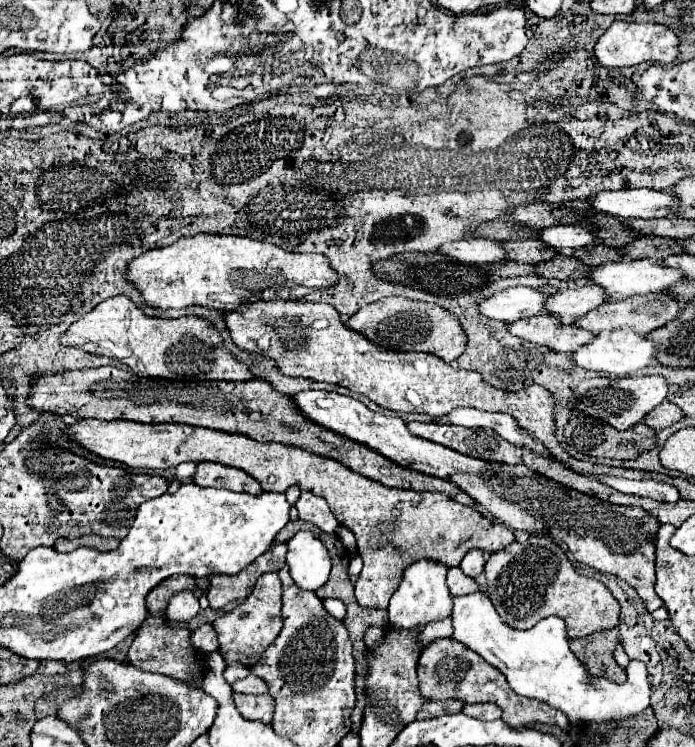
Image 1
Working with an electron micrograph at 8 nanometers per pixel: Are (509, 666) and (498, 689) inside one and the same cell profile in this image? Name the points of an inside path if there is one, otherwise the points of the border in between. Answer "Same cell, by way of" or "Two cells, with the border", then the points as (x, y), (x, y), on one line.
Two cells, with the border (473, 651), (486, 660), (488, 664), (491, 664), (491, 667), (497, 668), (506, 677), (507, 683), (514, 692), (526, 696), (526, 698), (538, 699)

